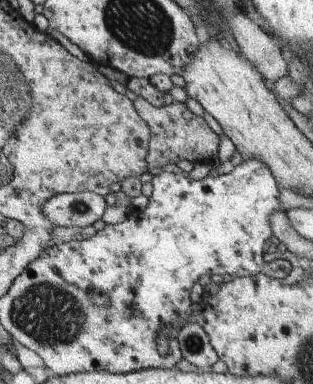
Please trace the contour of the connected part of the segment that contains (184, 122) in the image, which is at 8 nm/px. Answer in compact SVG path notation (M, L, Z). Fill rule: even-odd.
M141 97L133 103L135 111L151 131L146 158L150 168L163 169L167 165L176 165L179 161L191 161L193 164L201 161L210 163L213 155L218 154L220 137L203 117L191 113L184 103L173 102L171 105L164 104L155 108Z

